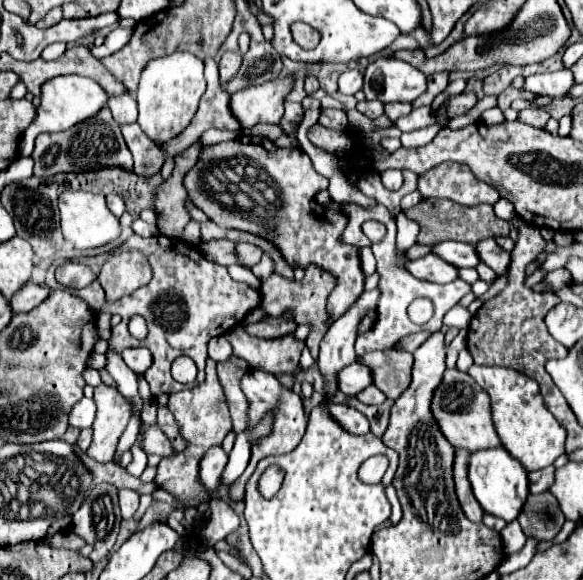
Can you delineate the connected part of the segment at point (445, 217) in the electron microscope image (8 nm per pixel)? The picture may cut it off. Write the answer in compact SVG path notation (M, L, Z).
M424 199L420 205L416 205L412 209L404 209L402 213L420 225L420 233L416 237L416 243L420 243L420 245L436 245L446 239L476 245L478 241L482 241L486 237L510 233L510 223L504 219L498 219L494 215L492 205L486 205L486 203L476 205L476 207L466 207L460 203L448 201L448 199Z

